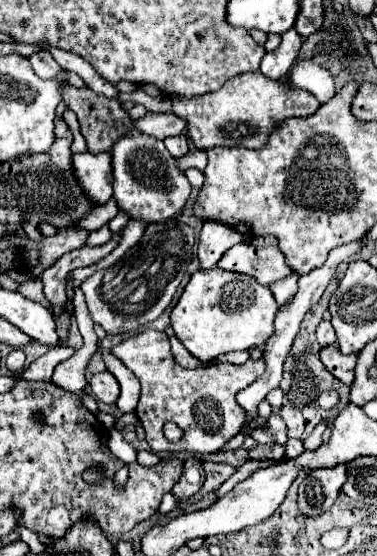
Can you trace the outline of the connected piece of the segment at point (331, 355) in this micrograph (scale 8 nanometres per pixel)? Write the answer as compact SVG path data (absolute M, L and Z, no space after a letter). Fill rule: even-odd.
M324 346L320 350L320 360L342 384L350 386L354 382L354 368L358 362L358 354L342 354L336 346Z

